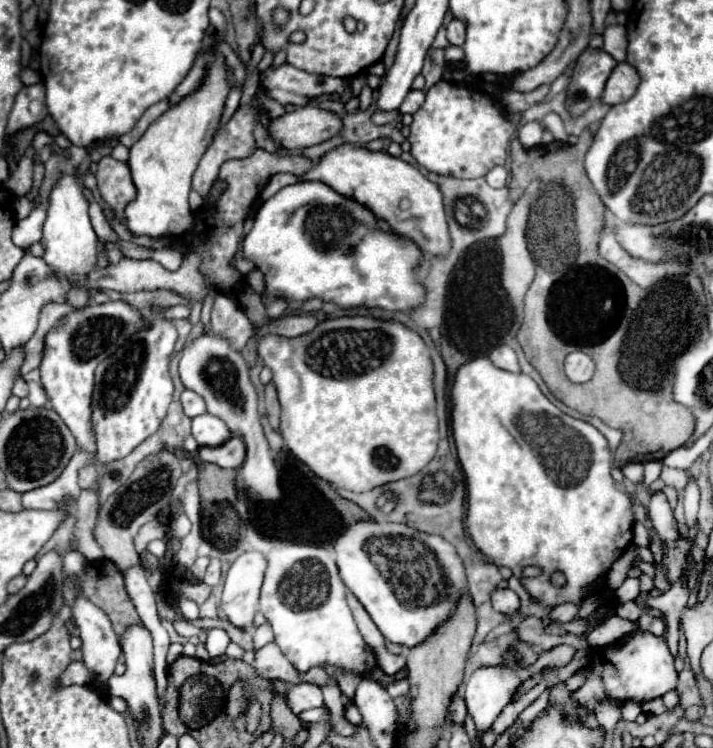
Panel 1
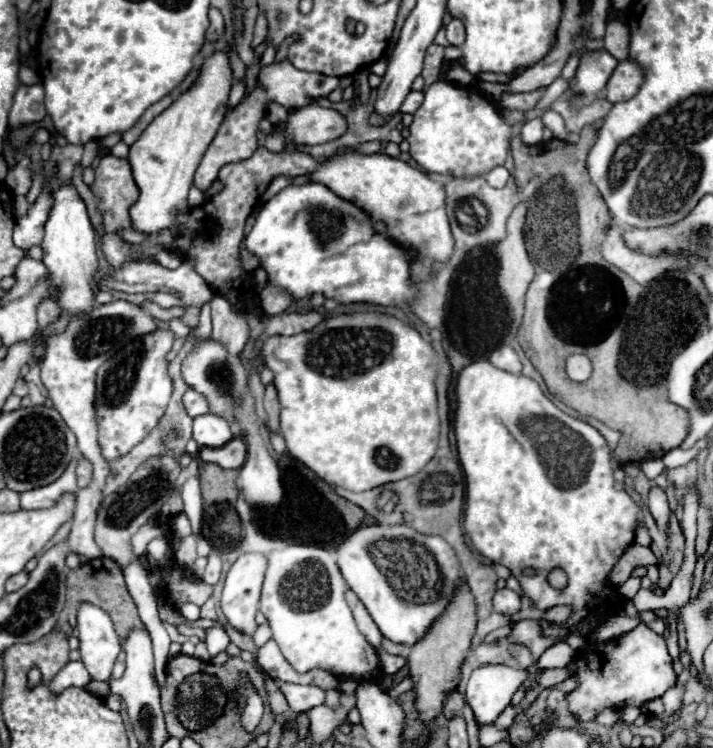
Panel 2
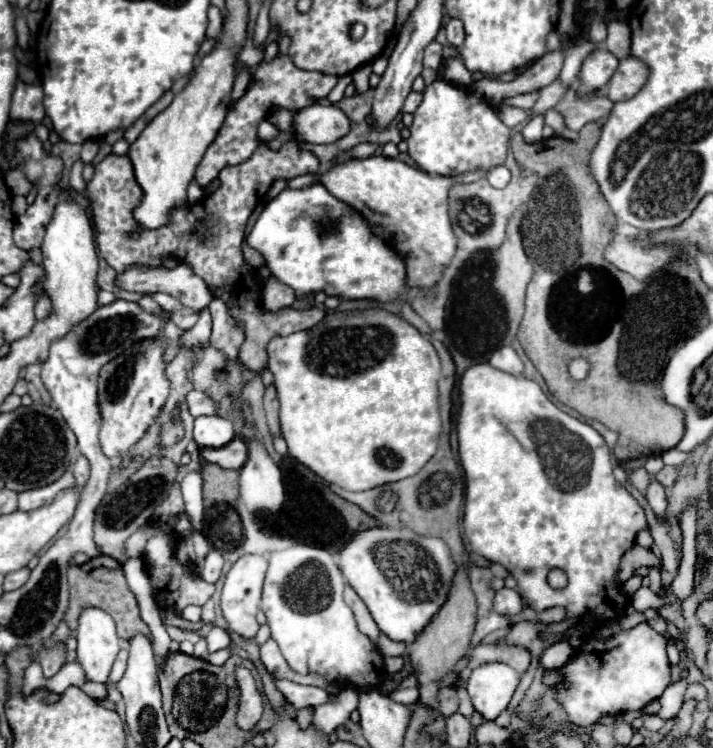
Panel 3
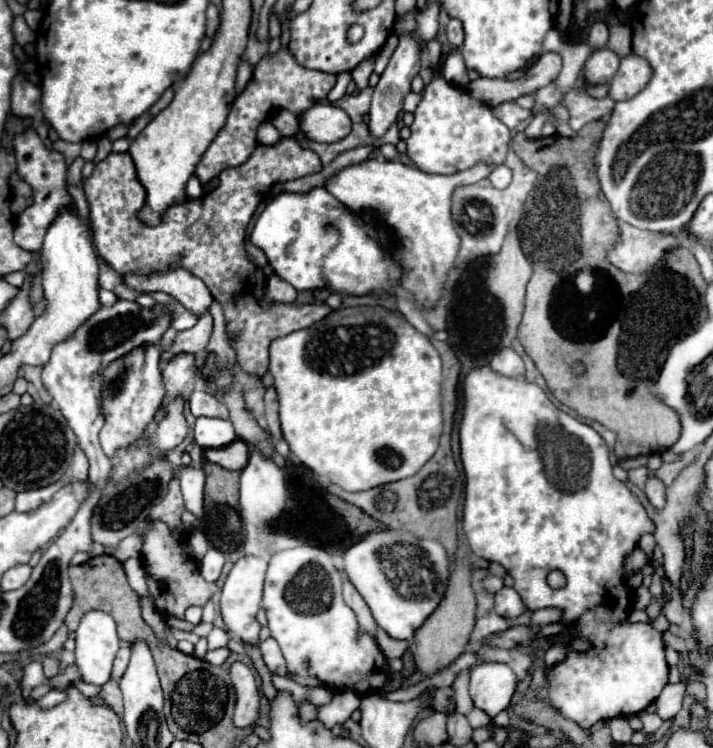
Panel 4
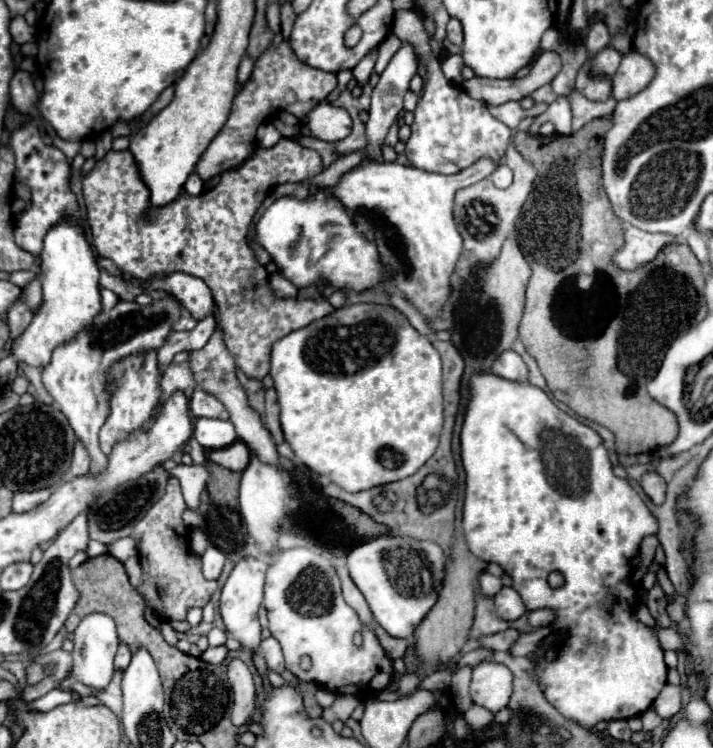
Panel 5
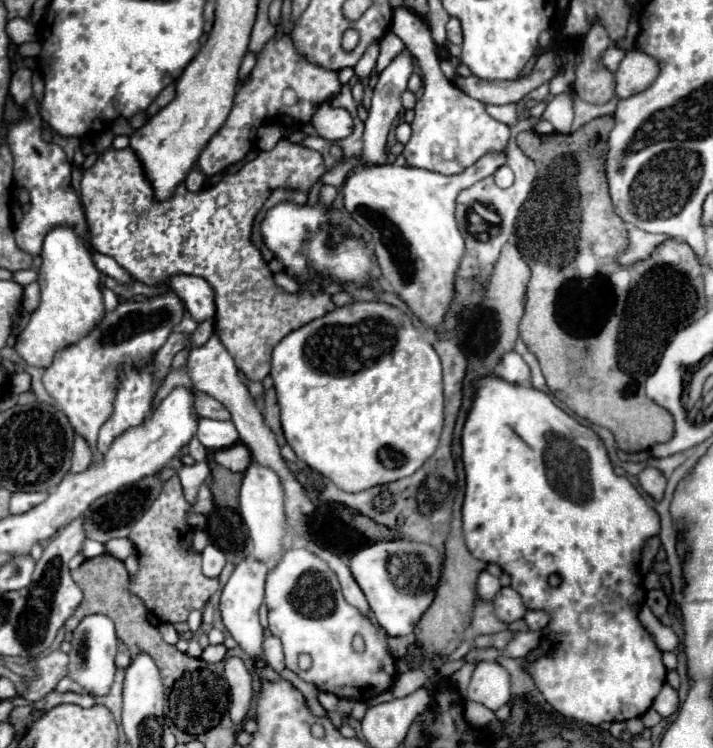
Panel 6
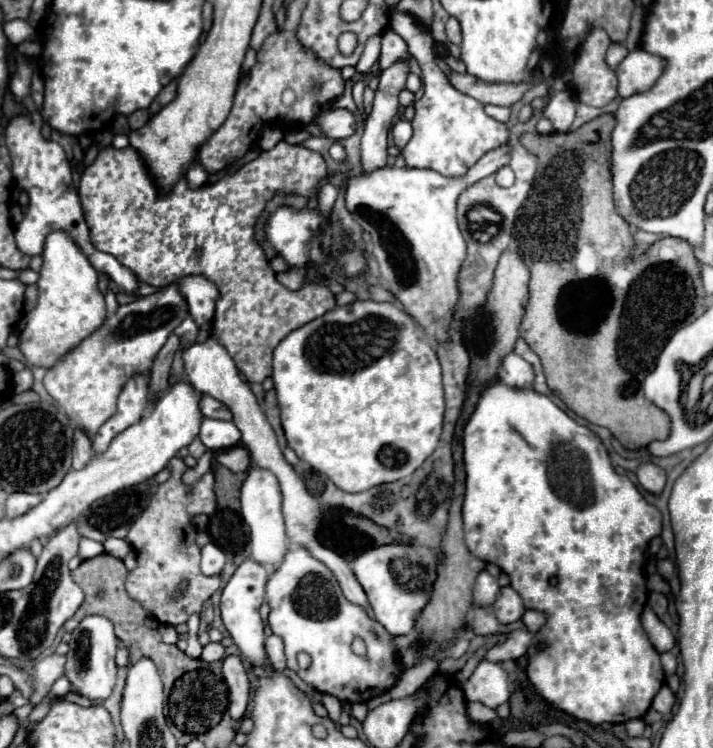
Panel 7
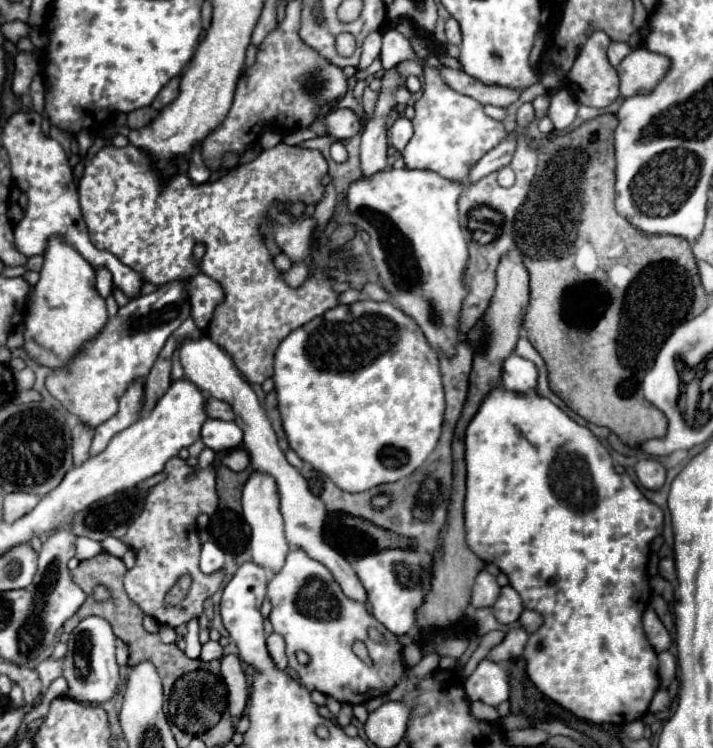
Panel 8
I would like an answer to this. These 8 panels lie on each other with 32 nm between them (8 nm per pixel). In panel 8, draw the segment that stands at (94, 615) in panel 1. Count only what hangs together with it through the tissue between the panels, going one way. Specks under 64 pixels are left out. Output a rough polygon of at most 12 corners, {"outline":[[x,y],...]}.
{"outline":[[104,618],[68,636],[68,696],[108,702],[120,680],[116,636]]}

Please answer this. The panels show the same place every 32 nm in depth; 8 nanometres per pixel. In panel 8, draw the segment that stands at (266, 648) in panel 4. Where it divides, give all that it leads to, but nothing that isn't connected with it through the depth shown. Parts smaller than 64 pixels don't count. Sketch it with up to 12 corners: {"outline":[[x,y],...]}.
{"outline":[[276,632],[268,636],[268,652],[280,670],[286,668],[286,644]]}

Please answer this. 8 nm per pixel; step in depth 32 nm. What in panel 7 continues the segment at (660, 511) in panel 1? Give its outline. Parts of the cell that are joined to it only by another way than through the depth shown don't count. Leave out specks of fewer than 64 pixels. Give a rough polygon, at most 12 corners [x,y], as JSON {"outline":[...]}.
{"outline":[[640,464],[636,470],[642,488],[660,494],[666,484],[664,468]]}

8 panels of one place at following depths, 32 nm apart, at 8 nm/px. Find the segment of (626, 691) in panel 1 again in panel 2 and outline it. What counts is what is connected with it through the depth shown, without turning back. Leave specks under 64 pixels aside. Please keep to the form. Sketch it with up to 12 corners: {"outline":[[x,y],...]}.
{"outline":[[644,624],[588,644],[568,668],[578,722],[640,708],[676,684],[664,636]]}

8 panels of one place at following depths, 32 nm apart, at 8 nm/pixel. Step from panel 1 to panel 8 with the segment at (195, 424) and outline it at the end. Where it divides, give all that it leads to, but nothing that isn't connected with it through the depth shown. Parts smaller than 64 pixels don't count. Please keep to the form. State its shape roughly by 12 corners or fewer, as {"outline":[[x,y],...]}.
{"outline":[[208,420],[202,442],[214,452],[230,452],[242,444],[236,422]]}

